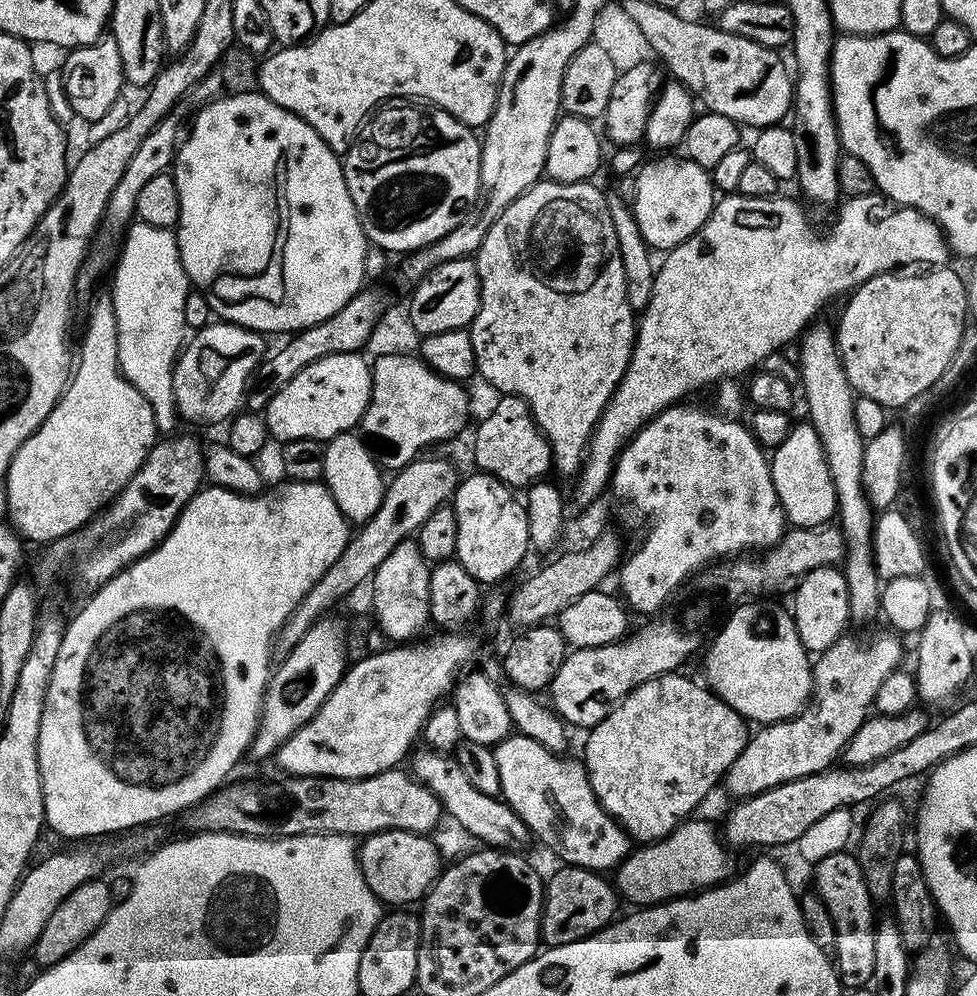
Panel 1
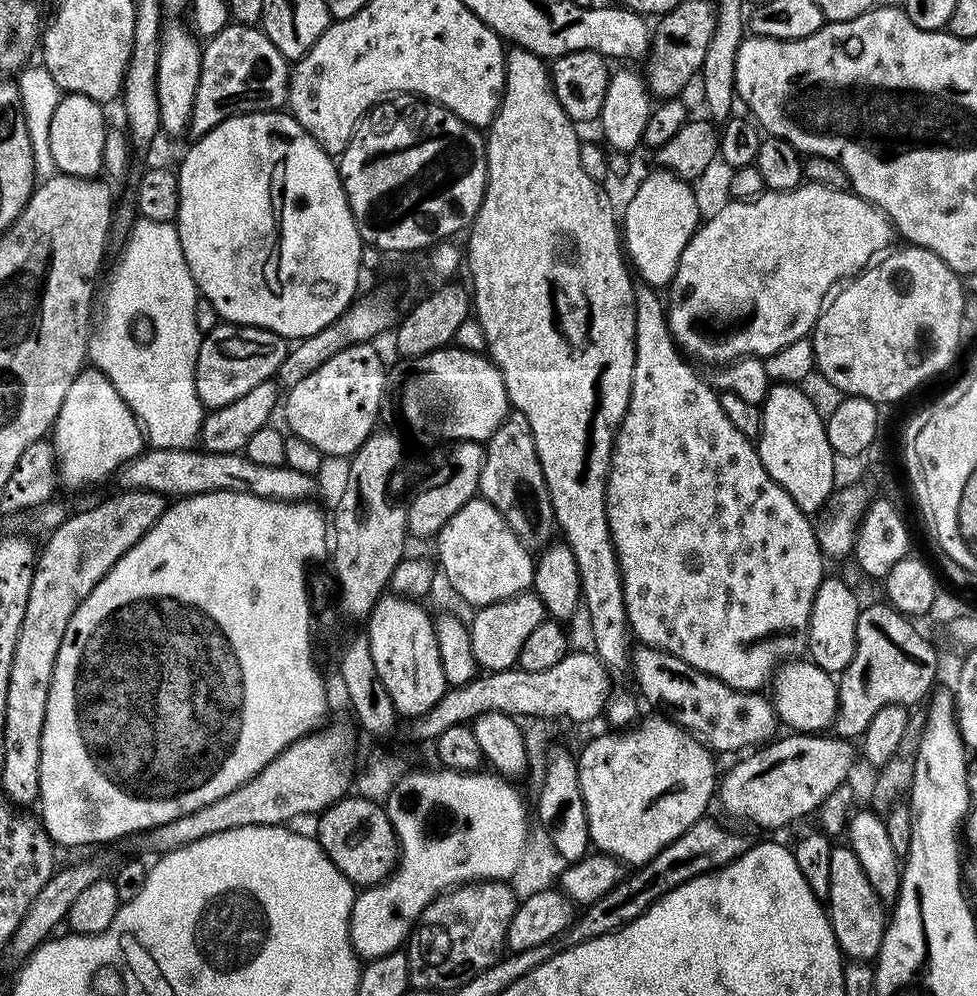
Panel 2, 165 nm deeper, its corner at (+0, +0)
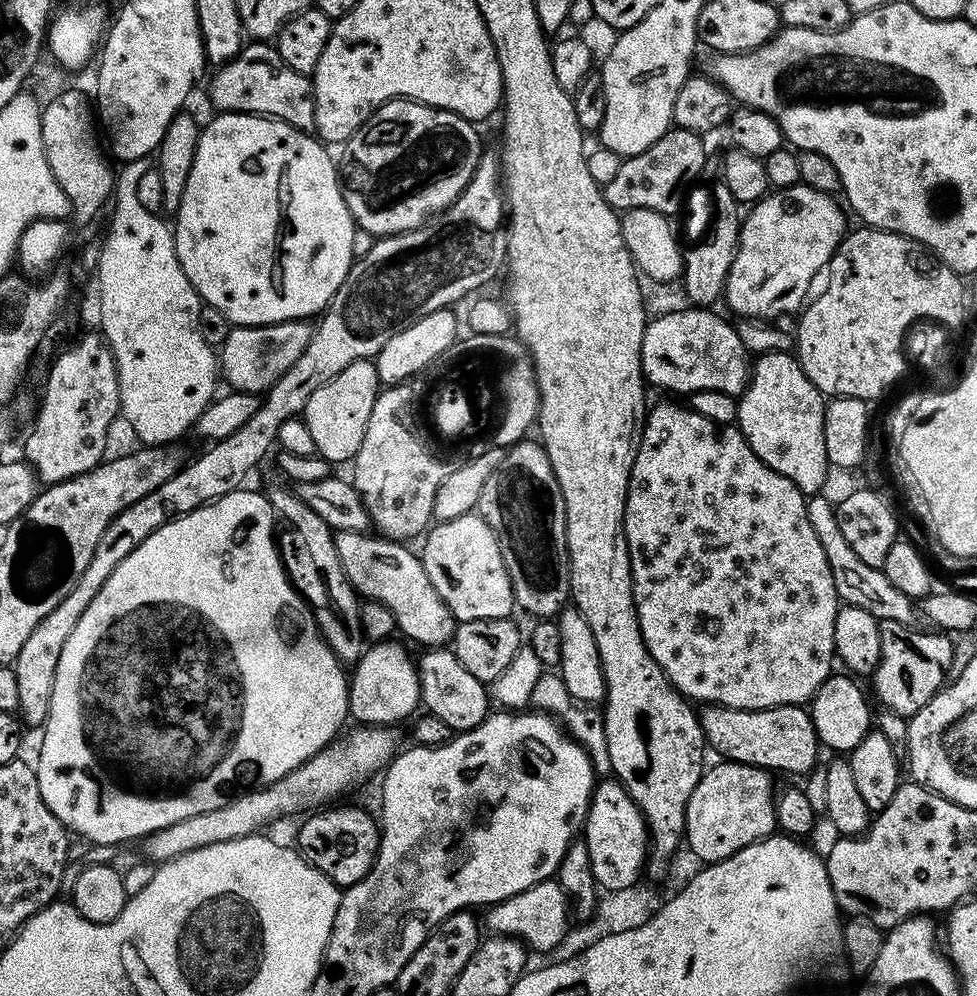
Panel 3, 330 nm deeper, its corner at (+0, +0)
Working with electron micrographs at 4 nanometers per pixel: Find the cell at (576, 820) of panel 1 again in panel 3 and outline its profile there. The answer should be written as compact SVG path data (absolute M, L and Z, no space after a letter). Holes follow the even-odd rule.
M445 646L443 648L430 648L424 651L421 651L421 656L418 656L418 671L420 673L420 698L423 704L423 707L426 709L427 715L437 716L442 718L442 722L446 722L446 726L452 728L453 733L459 734L461 732L469 732L474 726L478 726L484 720L487 720L490 715L490 692L489 689L482 683L478 678L474 678L474 674L470 674L470 670L466 670L466 666L462 666L462 662L458 662L456 653L452 651L451 647Z

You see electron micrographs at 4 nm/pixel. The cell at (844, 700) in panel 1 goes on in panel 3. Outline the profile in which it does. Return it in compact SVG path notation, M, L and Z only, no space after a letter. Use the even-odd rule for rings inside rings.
M889 620L880 621L880 661L870 677L883 707L911 718L944 687L951 662L953 641L936 630L915 632L915 627Z

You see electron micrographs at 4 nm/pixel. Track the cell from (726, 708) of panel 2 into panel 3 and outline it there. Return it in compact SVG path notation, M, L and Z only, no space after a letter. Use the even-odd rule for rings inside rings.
M710 704L701 707L698 715L707 747L711 751L713 748L720 755L717 757L728 762L749 764L773 773L793 772L800 776L815 766L816 755L822 752L812 713L807 707L798 704L766 710L738 710Z

